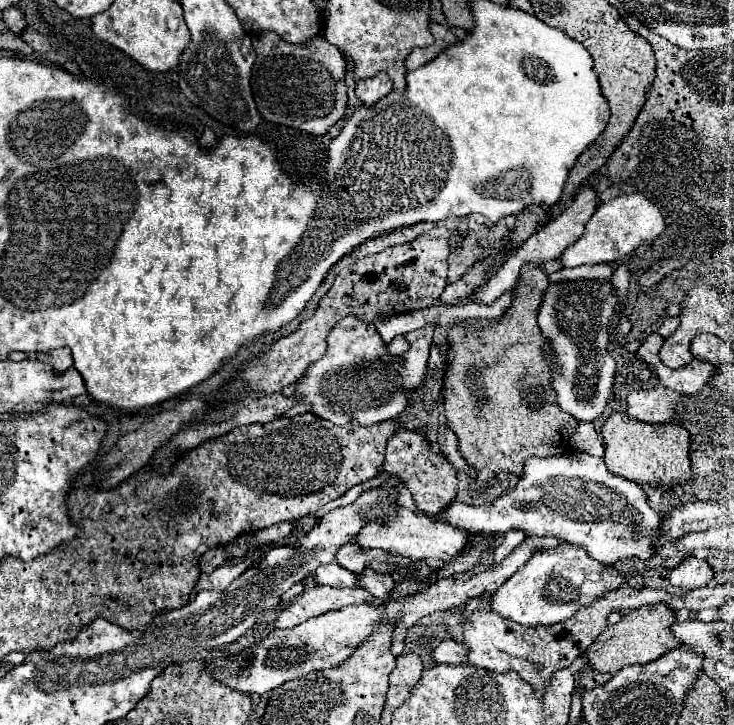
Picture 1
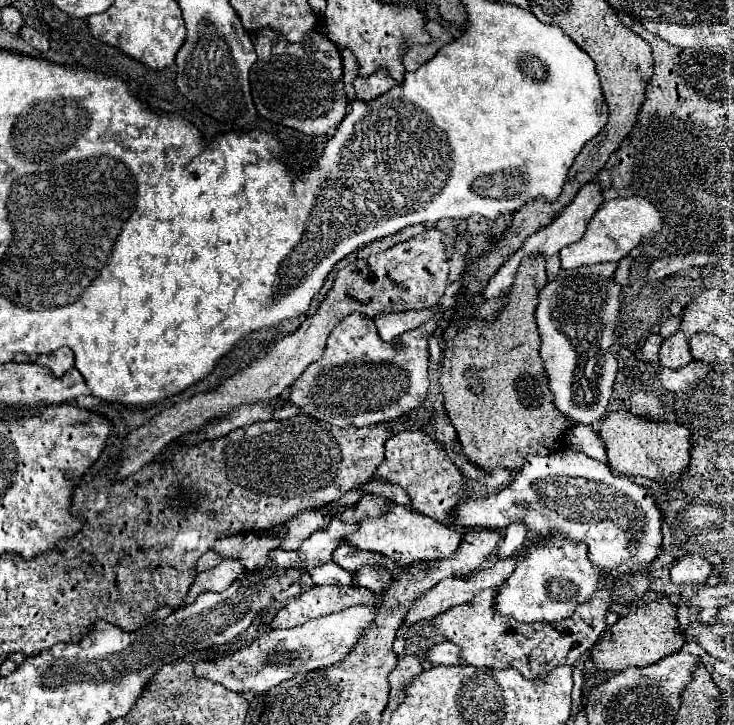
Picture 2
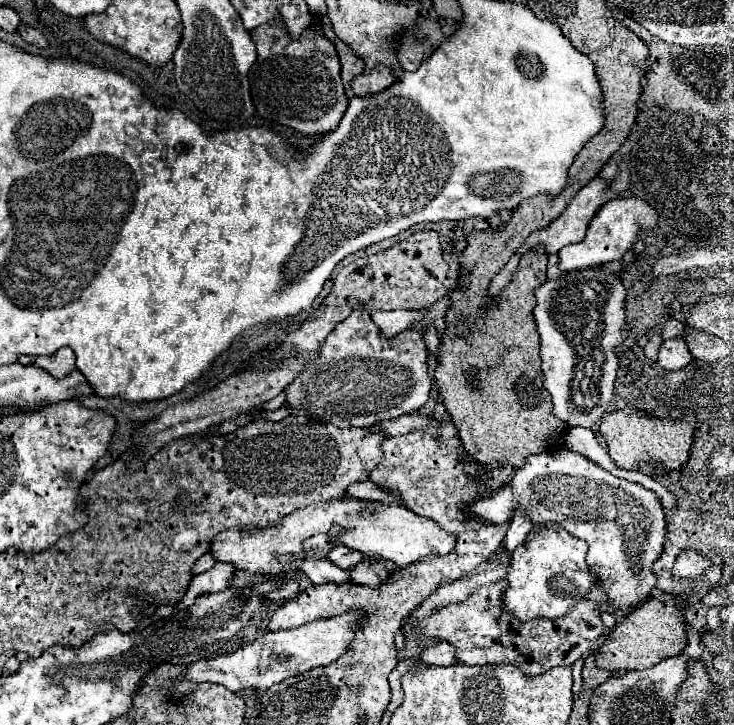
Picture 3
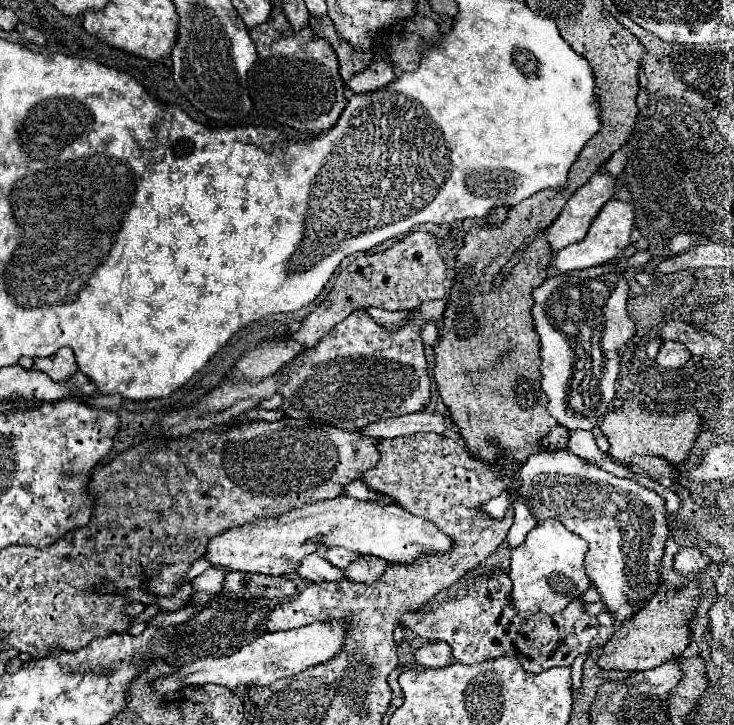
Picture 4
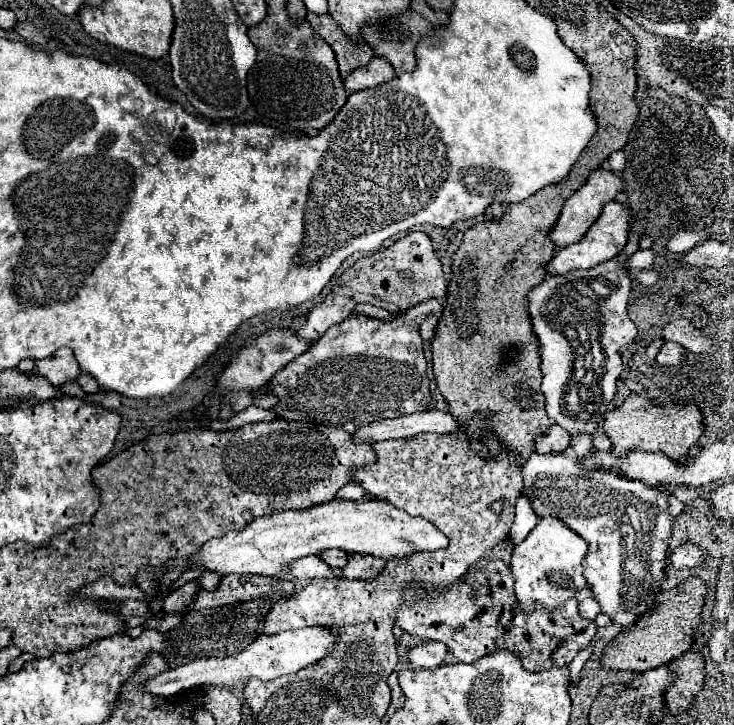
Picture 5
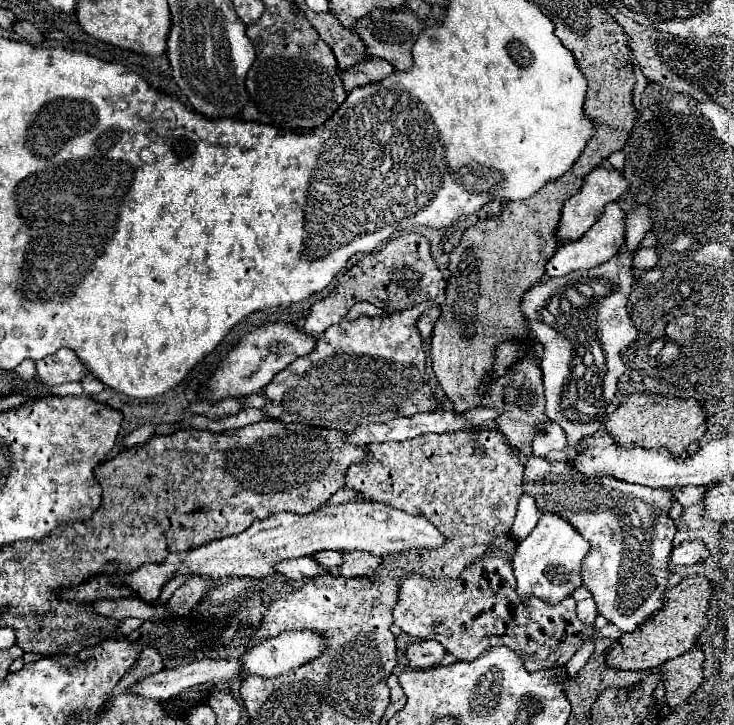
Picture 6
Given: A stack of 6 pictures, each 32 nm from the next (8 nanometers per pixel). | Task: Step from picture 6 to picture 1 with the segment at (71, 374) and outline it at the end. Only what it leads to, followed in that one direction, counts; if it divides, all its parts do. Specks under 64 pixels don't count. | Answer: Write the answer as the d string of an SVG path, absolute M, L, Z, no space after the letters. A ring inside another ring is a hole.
M58 348L58 350L52 350L52 352L48 352L48 354L36 354L36 358L38 358L40 362L50 364L56 374L62 374L64 370L72 368L72 364L74 364L70 348Z

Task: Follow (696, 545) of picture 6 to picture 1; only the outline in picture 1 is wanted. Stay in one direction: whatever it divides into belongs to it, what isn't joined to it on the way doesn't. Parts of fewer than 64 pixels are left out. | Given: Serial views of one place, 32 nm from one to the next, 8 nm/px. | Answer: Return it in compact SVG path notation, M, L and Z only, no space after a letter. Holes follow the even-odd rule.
M690 556L688 560L684 560L684 564L680 564L680 568L672 568L670 582L676 586L694 590L698 586L706 586L712 580L712 576L714 572L706 560Z

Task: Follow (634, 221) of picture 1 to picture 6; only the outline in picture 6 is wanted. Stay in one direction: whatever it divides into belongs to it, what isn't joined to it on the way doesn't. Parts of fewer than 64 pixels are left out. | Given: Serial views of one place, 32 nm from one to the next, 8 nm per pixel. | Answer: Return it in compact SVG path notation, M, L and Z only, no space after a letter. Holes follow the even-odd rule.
M614 202L614 204L606 206L606 212L602 214L602 218L582 238L578 238L574 242L564 242L554 252L554 256L546 264L546 274L550 278L554 278L554 276L564 276L572 270L596 268L596 266L608 262L622 248L622 244L624 244L624 210L620 210L620 206Z

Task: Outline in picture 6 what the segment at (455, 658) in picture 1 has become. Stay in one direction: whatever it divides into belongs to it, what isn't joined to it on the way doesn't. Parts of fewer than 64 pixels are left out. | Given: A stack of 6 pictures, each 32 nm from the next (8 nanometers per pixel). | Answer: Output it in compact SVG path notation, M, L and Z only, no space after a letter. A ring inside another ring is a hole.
M420 640L406 648L408 664L412 668L420 668L420 670L438 666L438 662L444 658L444 654L446 654L446 650L442 648L442 644L434 642L434 640Z

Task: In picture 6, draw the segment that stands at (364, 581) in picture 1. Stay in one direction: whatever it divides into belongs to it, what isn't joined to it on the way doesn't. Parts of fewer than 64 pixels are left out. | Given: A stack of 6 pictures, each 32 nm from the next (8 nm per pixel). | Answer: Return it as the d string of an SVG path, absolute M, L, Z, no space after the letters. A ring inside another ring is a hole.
M342 552L342 556L344 556L344 564L340 564L338 572L340 576L346 578L372 576L380 566L380 558L366 552Z

